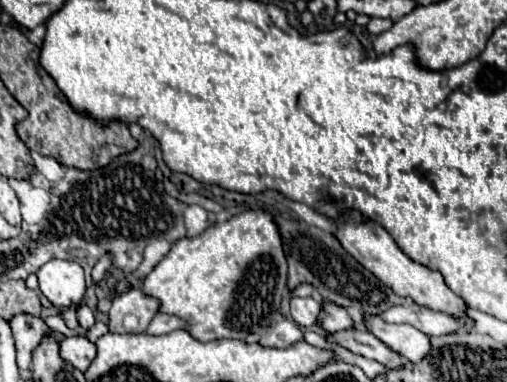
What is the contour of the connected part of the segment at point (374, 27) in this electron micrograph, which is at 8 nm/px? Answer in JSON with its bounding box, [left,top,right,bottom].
[366,17,392,35]

